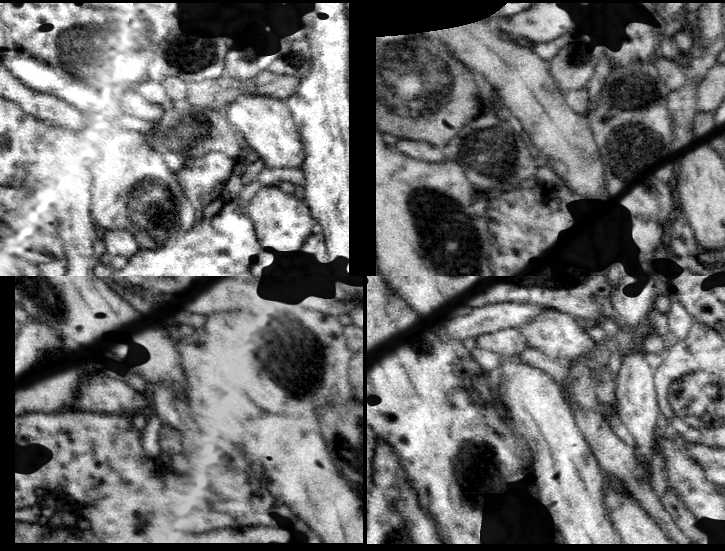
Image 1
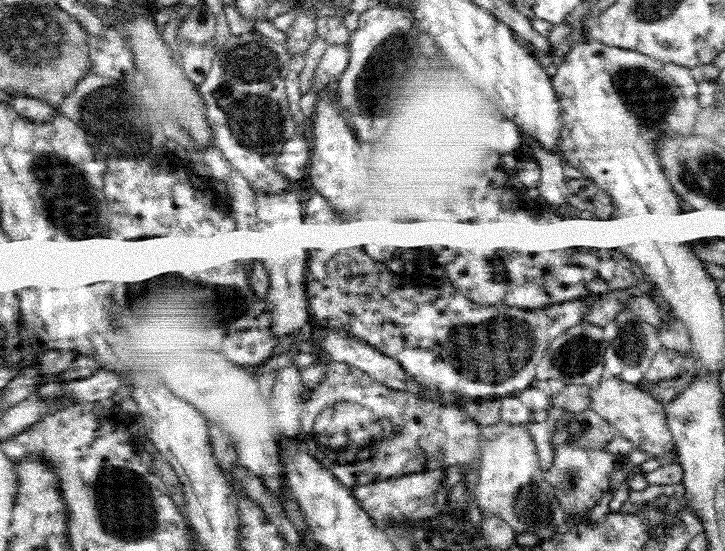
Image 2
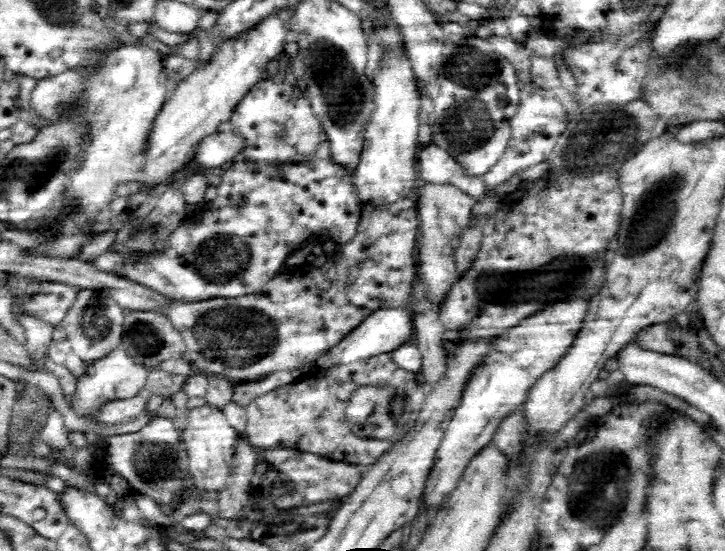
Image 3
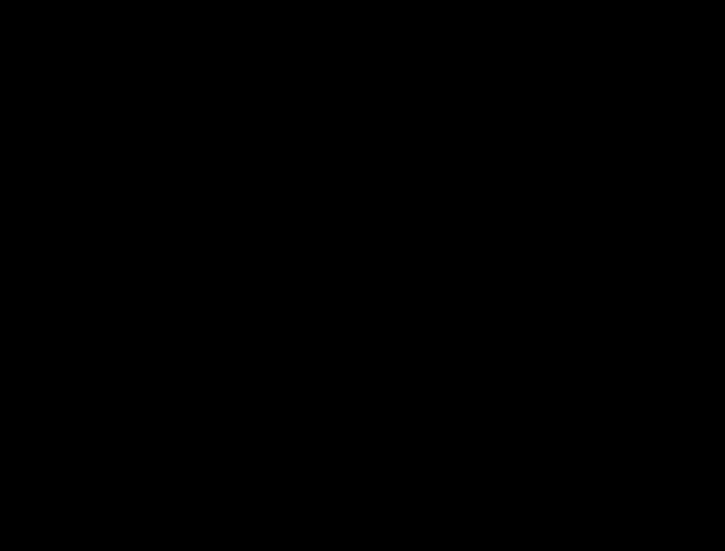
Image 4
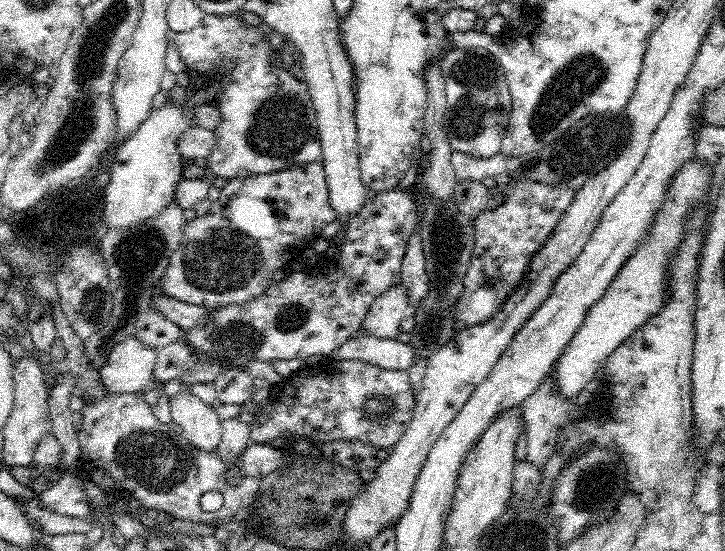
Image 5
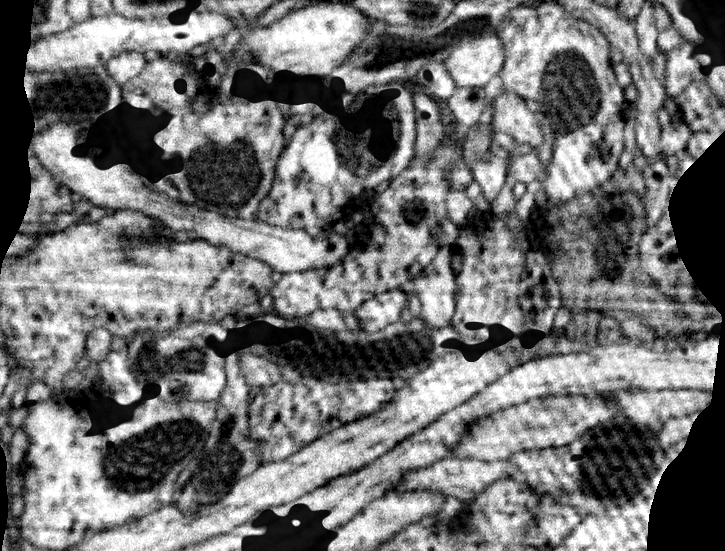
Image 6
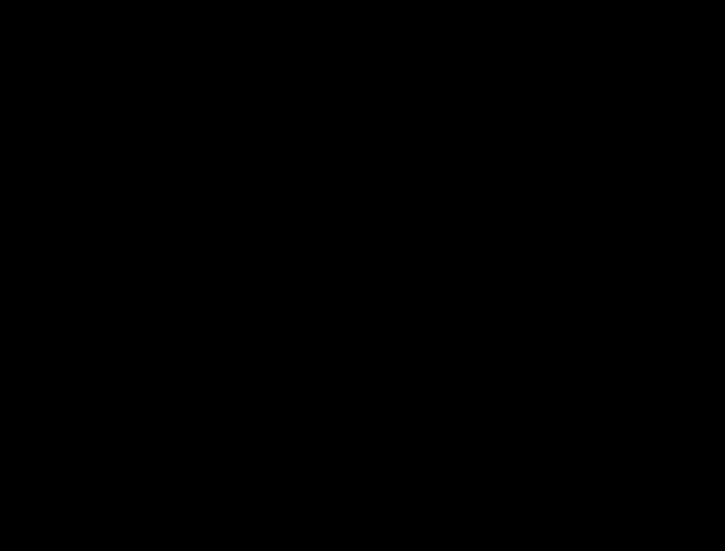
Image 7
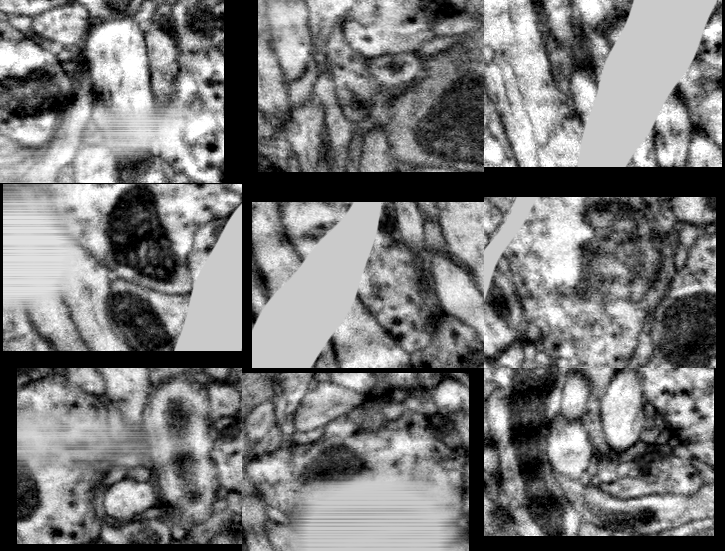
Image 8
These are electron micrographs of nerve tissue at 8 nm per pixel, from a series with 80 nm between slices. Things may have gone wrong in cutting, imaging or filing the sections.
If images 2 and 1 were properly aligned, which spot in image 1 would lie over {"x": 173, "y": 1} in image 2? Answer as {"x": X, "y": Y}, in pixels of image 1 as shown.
{"x": 554, "y": 37}

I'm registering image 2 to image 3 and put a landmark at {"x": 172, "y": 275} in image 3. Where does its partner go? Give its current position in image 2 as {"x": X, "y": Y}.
{"x": 553, "y": 288}

